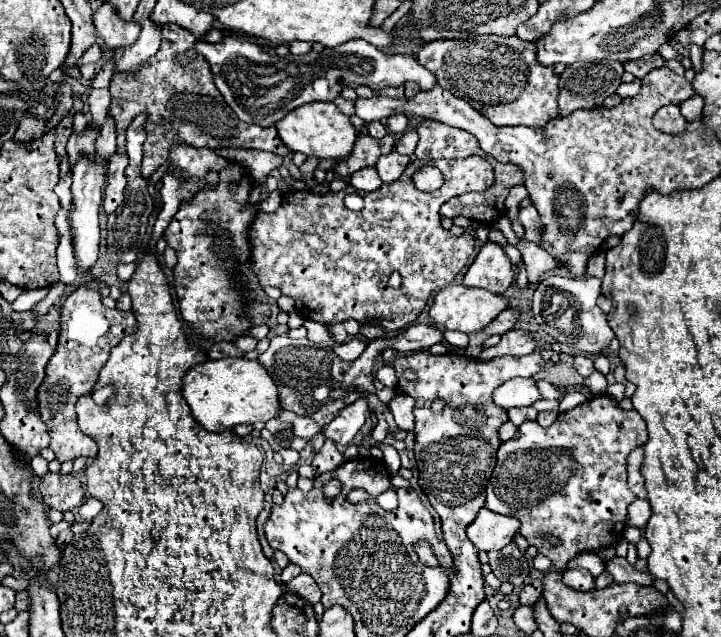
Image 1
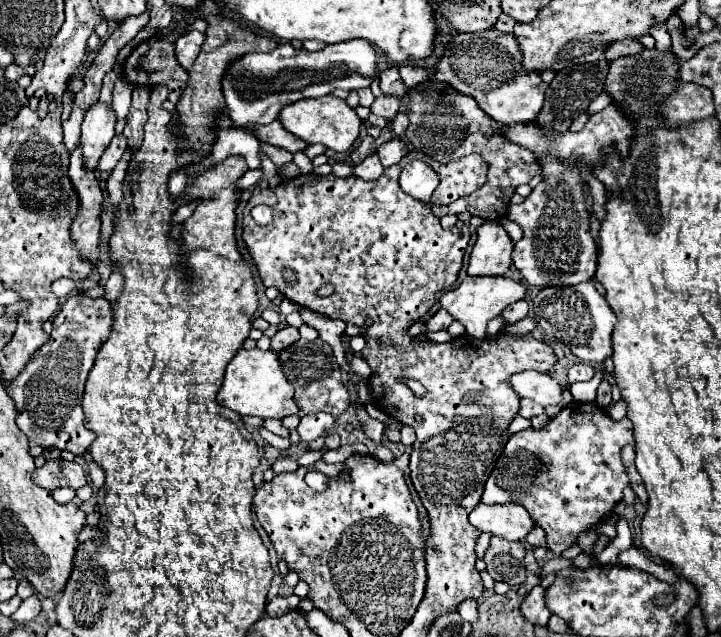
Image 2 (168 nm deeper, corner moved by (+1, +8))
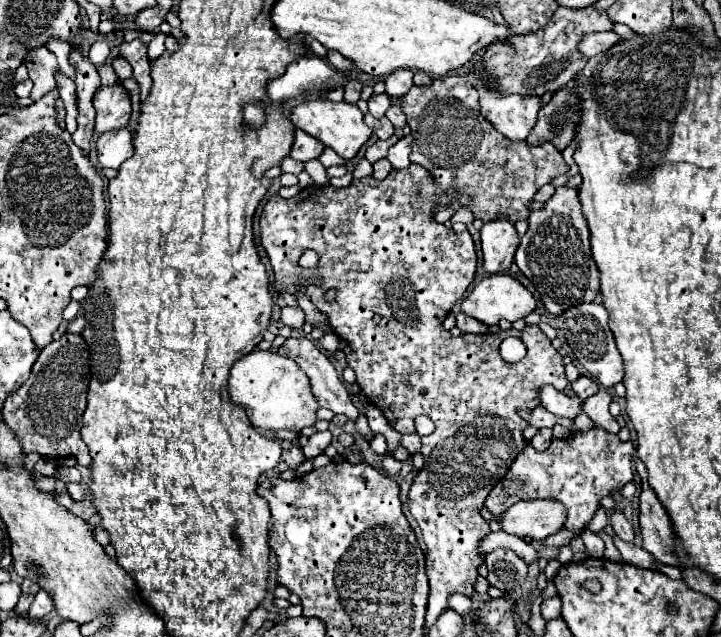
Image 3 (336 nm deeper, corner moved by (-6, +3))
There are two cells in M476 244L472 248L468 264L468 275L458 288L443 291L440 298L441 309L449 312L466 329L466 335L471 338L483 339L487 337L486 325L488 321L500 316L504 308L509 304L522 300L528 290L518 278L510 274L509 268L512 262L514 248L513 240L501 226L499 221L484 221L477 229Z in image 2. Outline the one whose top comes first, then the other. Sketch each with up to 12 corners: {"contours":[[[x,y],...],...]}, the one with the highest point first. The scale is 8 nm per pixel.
{"contours":[[[499,221],[477,229],[468,275],[510,274],[513,240]],[[512,275],[466,276],[441,309],[471,338],[528,290]]]}

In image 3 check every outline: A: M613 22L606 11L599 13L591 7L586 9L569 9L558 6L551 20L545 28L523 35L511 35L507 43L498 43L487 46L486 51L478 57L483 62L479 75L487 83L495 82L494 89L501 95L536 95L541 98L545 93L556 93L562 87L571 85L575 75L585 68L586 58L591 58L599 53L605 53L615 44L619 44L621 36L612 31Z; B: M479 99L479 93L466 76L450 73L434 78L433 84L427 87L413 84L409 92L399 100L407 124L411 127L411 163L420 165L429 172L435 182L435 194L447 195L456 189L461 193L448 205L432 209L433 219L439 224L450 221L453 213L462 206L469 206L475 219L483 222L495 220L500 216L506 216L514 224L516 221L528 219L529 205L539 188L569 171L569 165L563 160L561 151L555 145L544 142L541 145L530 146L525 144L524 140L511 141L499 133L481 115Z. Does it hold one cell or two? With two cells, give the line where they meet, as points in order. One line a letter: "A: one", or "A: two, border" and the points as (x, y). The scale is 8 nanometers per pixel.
A: two, border (611, 30), (586, 32), (578, 40), (577, 48), (585, 58)
B: one

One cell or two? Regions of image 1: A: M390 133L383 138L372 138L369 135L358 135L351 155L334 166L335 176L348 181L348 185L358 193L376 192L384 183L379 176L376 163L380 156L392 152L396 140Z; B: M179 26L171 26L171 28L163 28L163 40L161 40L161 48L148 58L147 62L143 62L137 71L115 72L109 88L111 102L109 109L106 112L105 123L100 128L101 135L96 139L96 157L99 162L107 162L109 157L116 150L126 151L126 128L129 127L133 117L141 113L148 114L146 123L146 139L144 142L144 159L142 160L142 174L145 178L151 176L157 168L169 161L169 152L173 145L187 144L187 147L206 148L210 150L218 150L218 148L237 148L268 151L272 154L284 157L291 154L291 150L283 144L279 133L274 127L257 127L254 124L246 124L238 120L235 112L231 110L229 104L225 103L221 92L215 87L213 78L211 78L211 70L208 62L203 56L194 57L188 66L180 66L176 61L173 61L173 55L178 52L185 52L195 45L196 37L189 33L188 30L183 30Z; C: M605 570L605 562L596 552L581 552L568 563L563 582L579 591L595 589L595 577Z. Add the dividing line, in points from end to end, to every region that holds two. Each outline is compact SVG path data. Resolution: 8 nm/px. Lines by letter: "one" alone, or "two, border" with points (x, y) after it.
A: two, border (375, 167), (362, 167), (347, 180)
B: two, border (107, 111), (112, 115), (115, 122), (115, 141), (118, 149)
C: two, border (568, 569), (582, 567), (594, 577)

